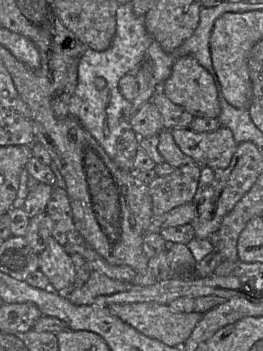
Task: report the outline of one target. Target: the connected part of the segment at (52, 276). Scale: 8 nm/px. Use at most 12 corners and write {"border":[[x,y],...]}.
{"border":[[54,237],[39,253],[50,289],[63,293],[75,281],[70,255]]}

